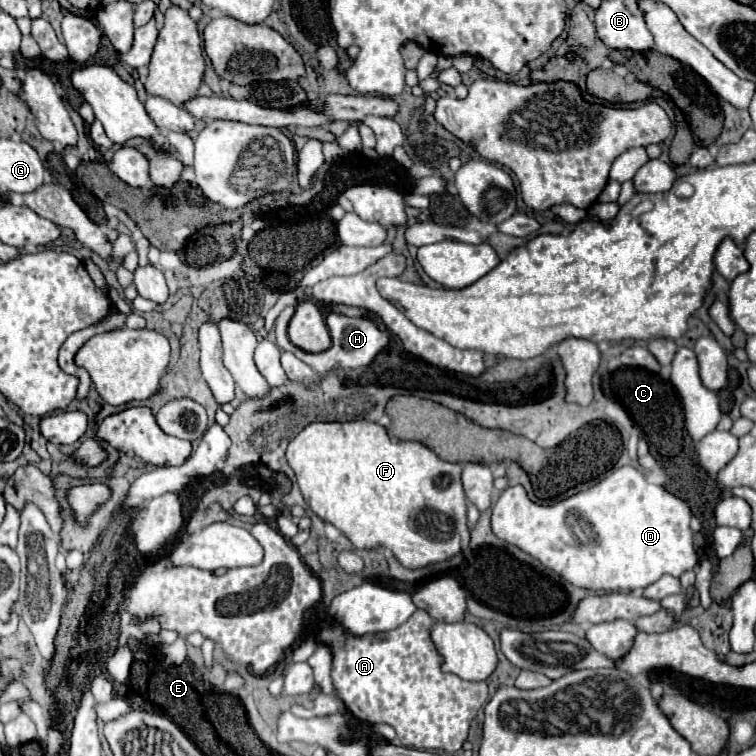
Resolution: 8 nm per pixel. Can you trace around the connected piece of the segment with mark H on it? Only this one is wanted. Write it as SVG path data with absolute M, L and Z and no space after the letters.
M287 305L281 315L275 321L275 335L277 335L277 345L281 347L281 351L289 351L295 357L299 357L303 363L307 363L313 371L317 371L319 375L327 375L329 371L335 371L337 367L345 367L345 369L363 369L367 367L387 345L389 345L389 333L381 327L377 327L373 321L363 319L363 317L345 317L345 315L337 315L337 313L329 313L327 315L327 327L333 339L331 349L323 351L323 353L305 353L299 347L295 347L289 337L287 337L287 325L289 319L293 315L295 307Z

